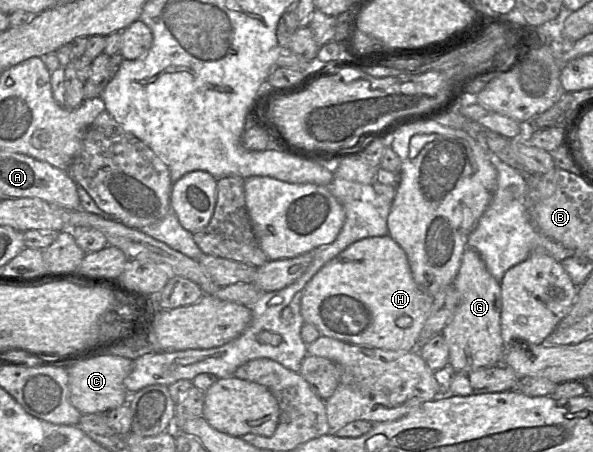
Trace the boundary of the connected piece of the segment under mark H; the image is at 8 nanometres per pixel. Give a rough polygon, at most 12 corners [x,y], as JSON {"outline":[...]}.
{"outline":[[389,234],[301,291],[321,335],[417,349],[434,297]]}

